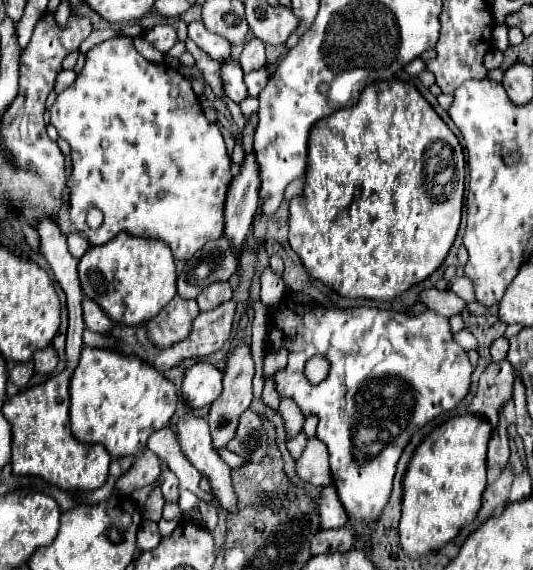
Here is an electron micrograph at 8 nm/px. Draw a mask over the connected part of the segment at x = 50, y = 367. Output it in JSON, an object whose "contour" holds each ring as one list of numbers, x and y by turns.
{"contour":[[49,346,45,350,37,350,37,354,33,356,35,370,41,374,51,374,55,370,57,362,59,362,59,358,57,358,57,350,53,346]]}

